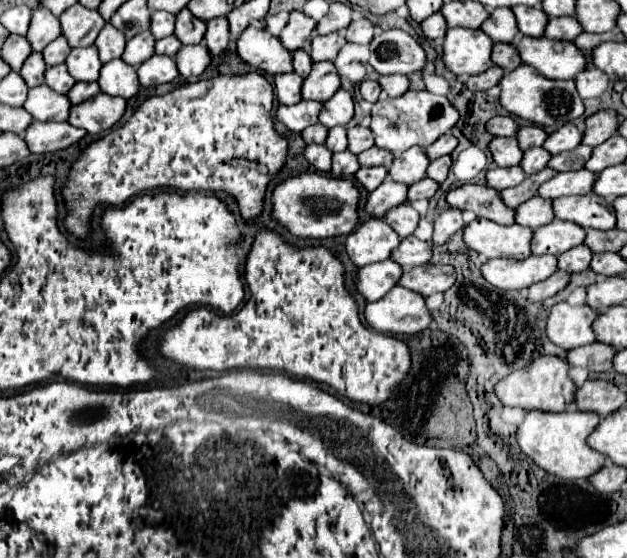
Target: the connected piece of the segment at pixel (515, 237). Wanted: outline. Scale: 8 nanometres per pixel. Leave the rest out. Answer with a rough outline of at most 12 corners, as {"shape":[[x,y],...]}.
{"shape":[[476,218],[466,246],[486,258],[530,256],[528,226]]}

